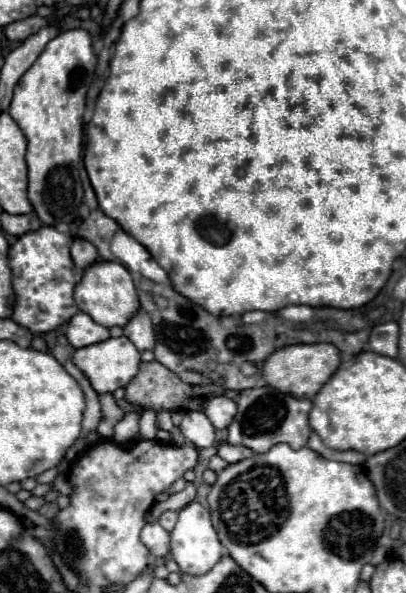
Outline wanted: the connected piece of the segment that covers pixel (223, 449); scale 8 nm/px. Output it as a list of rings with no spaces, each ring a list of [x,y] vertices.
[[[220,443],[218,445],[218,455],[226,461],[226,463],[238,463],[240,459],[246,459],[246,457],[252,457],[254,451],[244,447],[244,445],[232,445],[232,443]]]

